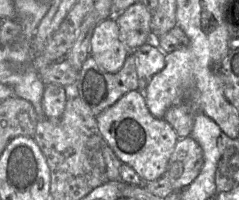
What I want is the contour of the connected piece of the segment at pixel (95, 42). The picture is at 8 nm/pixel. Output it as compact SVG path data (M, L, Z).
M109 17L94 29L90 41L90 56L108 73L118 72L130 51L121 40L116 17Z

